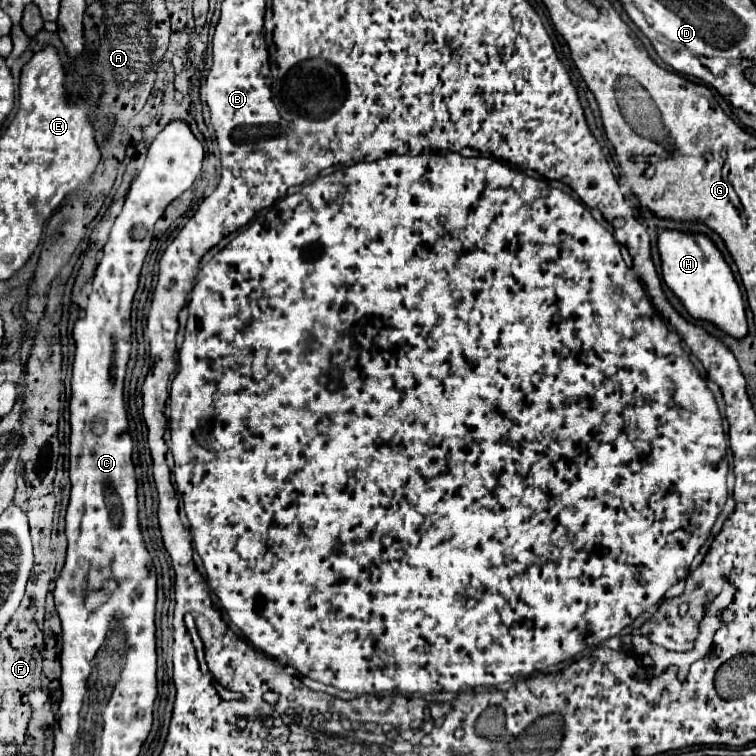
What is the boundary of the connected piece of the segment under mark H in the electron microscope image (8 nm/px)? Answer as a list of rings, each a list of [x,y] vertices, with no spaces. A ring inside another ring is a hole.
[[[662,231],[658,237],[662,257],[662,277],[670,291],[680,299],[684,309],[694,317],[716,325],[724,335],[742,341],[748,335],[744,299],[740,287],[716,245],[704,235],[680,231]]]

